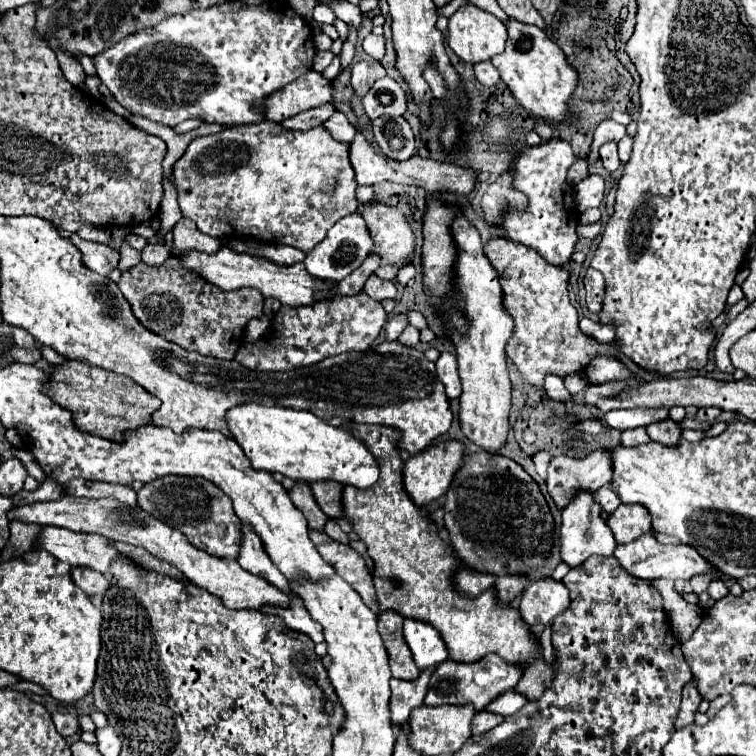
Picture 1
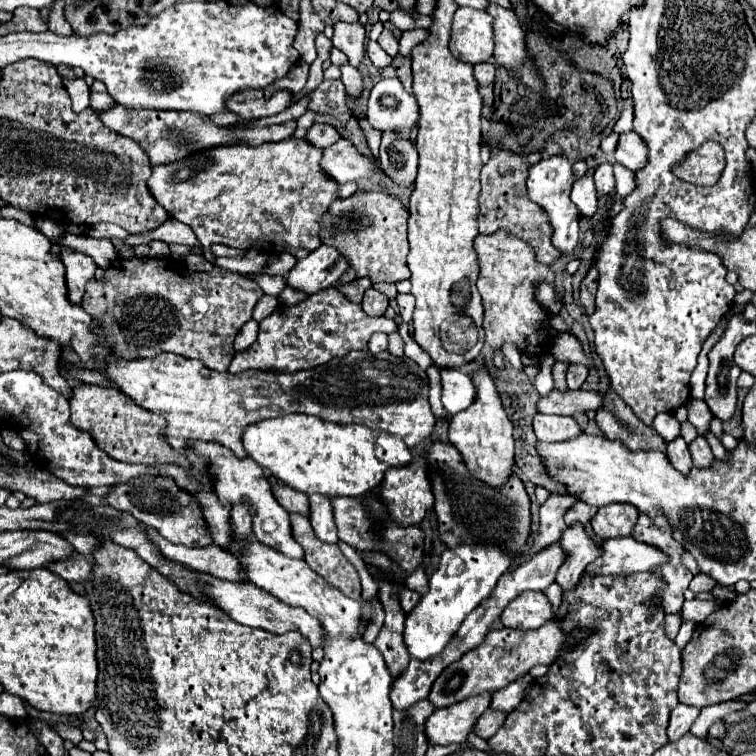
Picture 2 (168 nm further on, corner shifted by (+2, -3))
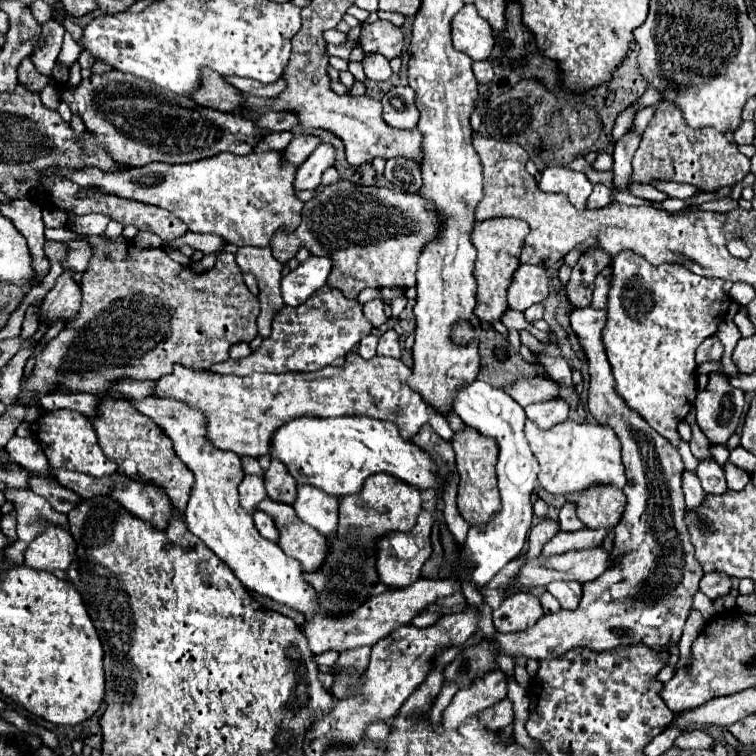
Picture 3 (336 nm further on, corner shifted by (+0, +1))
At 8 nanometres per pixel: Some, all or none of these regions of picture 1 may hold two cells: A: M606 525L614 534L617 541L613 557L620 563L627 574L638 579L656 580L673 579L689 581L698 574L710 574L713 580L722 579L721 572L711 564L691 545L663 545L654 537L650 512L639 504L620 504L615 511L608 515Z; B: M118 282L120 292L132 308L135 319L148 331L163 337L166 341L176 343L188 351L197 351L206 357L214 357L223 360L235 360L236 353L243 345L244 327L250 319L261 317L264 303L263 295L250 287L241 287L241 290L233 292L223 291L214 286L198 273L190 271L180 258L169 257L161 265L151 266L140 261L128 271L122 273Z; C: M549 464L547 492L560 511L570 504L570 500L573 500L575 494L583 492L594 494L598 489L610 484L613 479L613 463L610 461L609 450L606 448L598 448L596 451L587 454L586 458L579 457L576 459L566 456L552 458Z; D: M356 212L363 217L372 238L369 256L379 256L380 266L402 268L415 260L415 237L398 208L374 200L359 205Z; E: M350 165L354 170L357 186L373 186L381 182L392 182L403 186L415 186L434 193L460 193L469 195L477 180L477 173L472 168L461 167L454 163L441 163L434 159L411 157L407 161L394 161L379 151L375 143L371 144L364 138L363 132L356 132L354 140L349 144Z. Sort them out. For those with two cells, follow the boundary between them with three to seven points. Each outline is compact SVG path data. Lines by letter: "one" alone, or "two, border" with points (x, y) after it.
A: two, border (652, 532), (648, 531), (634, 540), (617, 544)
B: one
C: one
D: one
E: one

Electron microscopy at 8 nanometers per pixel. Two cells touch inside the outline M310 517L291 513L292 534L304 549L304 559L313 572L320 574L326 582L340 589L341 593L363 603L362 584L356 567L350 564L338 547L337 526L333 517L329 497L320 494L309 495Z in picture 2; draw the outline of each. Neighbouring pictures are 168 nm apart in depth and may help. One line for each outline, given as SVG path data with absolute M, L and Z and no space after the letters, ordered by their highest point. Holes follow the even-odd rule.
M320 494L309 495L310 517L312 529L318 539L326 543L337 543L337 526L333 517L329 497Z
M291 513L292 534L304 549L304 559L313 572L340 589L341 593L363 603L362 584L356 567L342 554L338 543L318 539L309 517Z

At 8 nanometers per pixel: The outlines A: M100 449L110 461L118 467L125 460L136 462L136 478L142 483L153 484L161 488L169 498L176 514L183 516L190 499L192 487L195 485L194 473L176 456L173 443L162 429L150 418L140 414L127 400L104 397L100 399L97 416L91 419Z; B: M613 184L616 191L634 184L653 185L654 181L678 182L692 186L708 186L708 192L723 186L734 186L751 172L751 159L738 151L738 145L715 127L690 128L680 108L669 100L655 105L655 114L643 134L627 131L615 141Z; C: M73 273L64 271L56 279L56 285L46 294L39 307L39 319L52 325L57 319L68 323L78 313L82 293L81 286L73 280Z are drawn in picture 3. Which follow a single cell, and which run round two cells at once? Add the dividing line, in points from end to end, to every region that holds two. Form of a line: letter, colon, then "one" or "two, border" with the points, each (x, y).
A: one
B: two, border (642, 134), (638, 147), (631, 157), (631, 173), (627, 180), (628, 187)
C: one

